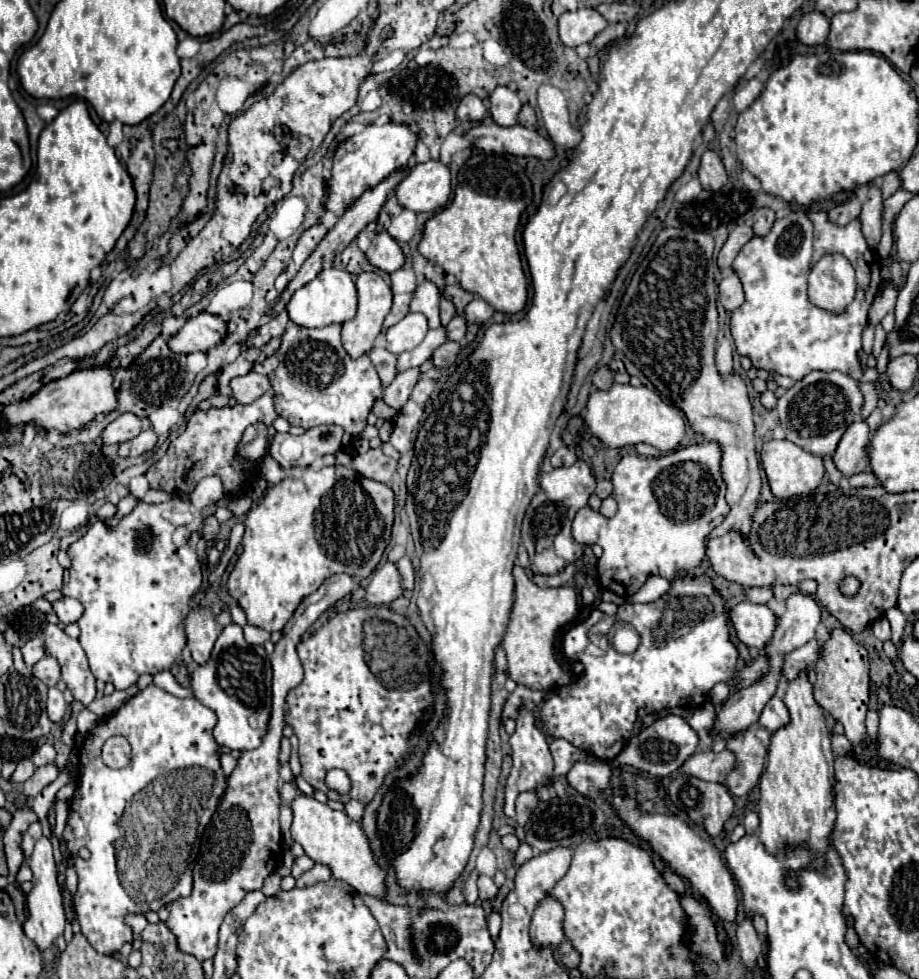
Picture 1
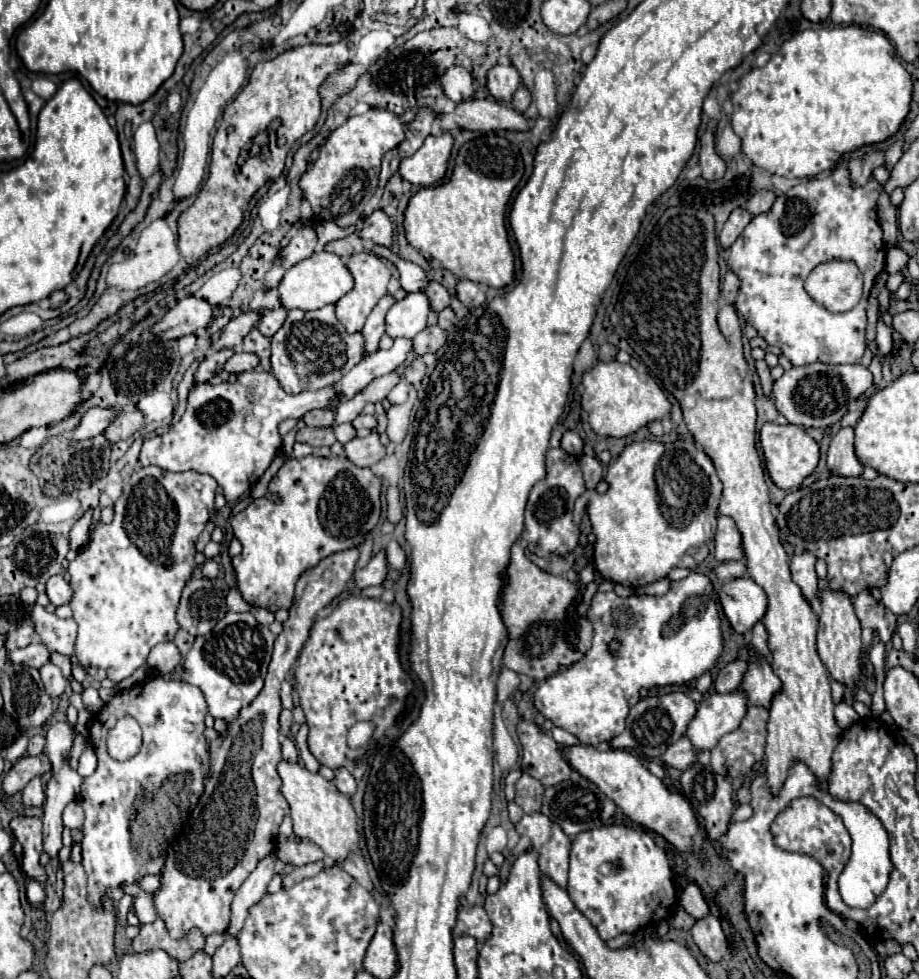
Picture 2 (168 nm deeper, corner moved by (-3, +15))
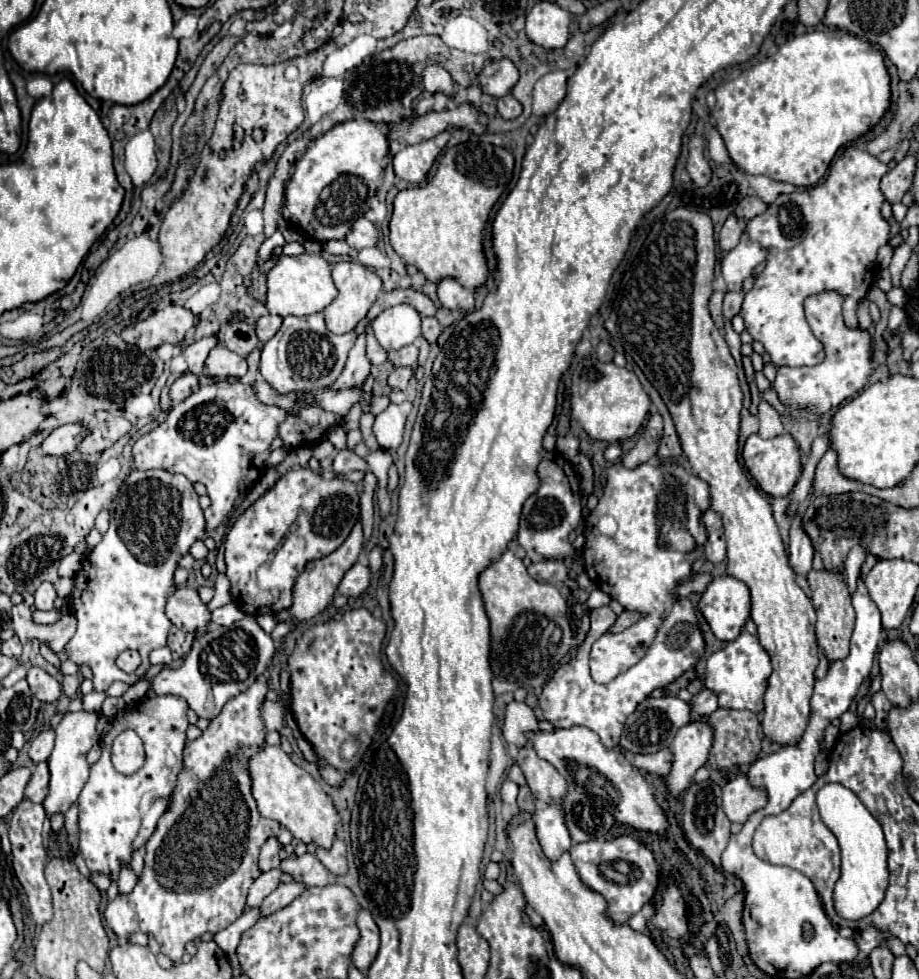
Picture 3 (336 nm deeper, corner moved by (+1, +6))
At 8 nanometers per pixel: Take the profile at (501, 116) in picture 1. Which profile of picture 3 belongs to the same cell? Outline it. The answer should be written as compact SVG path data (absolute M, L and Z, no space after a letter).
M507 57L495 61L491 59L479 73L481 89L491 97L503 97L519 81L519 71Z

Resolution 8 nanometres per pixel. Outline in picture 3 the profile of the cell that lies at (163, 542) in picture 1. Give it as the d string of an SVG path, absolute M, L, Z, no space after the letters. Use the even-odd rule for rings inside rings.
M163 469L151 471L131 471L123 481L117 499L111 505L111 525L103 533L101 543L83 559L83 567L75 577L75 587L71 593L71 609L77 617L77 633L65 645L65 655L81 665L89 665L93 671L95 691L105 691L113 681L135 683L149 667L149 651L167 645L167 633L171 621L165 615L165 603L173 595L173 573L183 555L189 553L189 547L205 537L205 519L199 507L197 493L193 485L177 473ZM177 497L179 501L179 521L177 521ZM125 649L137 649L141 655L141 665L135 673L125 673L115 665L115 659Z

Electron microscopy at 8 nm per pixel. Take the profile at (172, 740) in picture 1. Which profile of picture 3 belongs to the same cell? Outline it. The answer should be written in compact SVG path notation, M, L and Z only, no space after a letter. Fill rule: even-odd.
M149 695L127 707L127 715L113 721L113 729L105 735L101 759L91 765L89 781L79 795L79 853L89 871L119 875L121 863L131 861L135 847L141 847L155 831L157 819L167 809L177 775L183 763L183 747L187 743L187 701L175 695ZM133 729L145 745L145 765L129 775L119 775L111 765L111 743L125 731Z

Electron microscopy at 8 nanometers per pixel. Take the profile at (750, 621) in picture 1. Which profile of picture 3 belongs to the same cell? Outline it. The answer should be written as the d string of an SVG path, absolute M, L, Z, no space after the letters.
M729 575L715 577L701 593L699 611L717 639L733 641L749 619L749 589L743 581Z

